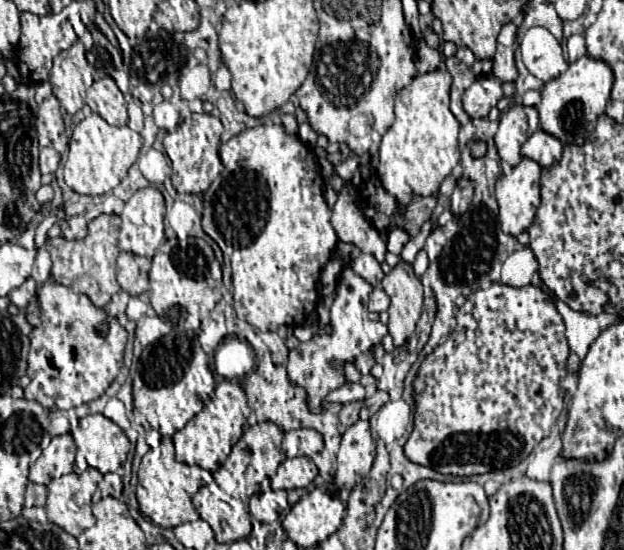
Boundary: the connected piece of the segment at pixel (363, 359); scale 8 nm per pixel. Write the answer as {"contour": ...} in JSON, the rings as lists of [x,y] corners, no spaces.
{"contour":[[[377,346],[373,350],[369,350],[369,354],[361,354],[355,358],[355,368],[361,372],[361,374],[369,374],[373,364],[375,364],[375,356],[377,356]]]}

